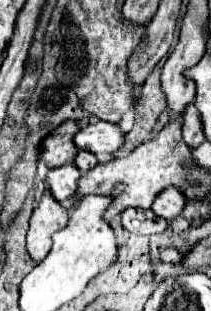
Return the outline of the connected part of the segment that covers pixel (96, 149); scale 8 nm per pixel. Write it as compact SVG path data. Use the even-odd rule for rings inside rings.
M98 120L96 124L88 124L80 128L74 138L74 144L82 150L90 150L92 154L114 154L120 146L124 146L126 134L118 128L118 124Z

